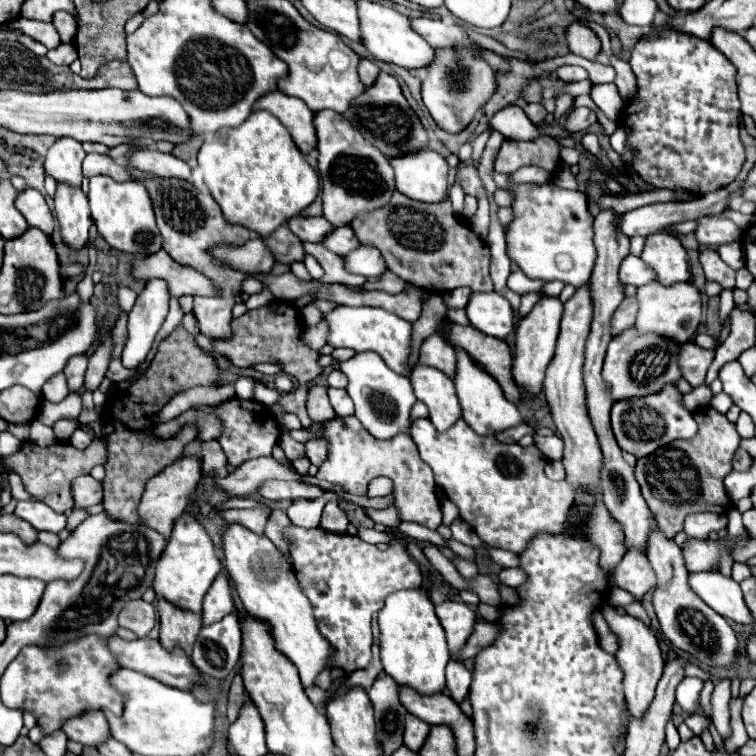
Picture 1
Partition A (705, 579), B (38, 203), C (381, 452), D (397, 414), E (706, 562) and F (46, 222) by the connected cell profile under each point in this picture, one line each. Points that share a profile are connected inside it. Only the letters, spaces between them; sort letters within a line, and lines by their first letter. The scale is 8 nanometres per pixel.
A
B F
C
D
E

